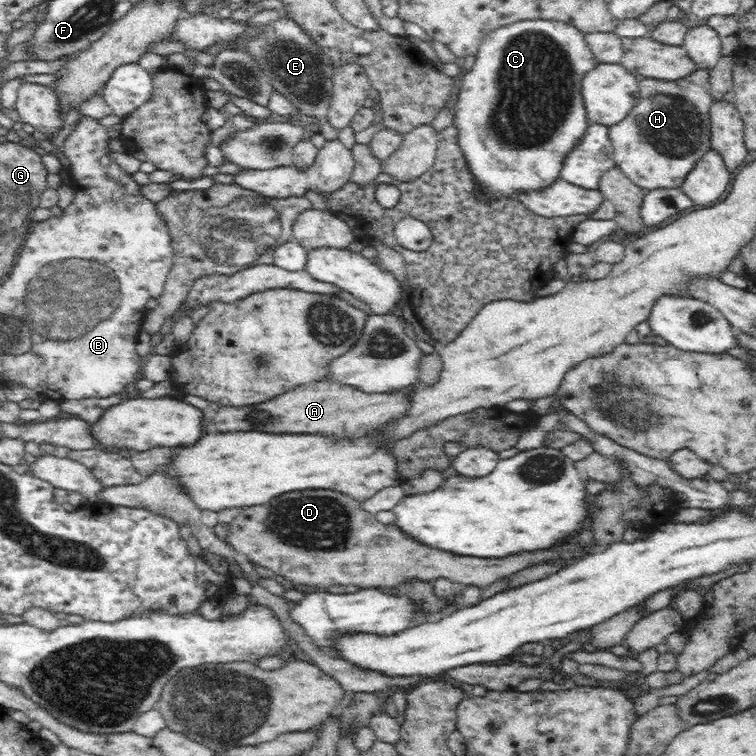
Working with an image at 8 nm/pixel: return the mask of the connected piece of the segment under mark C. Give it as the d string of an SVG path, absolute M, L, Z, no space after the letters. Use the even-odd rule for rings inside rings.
M534 20L534 22L516 22L510 26L496 28L488 36L484 36L482 44L479 46L479 52L475 55L476 63L472 69L464 69L457 79L457 92L460 98L456 102L456 127L458 127L458 141L460 147L472 173L476 175L478 183L482 185L484 195L495 197L496 195L512 196L514 192L520 189L539 189L548 186L555 178L559 177L562 168L562 160L565 159L566 153L578 142L578 139L585 133L588 128L588 117L585 116L583 98L581 97L581 82L583 76L589 71L596 68L598 62L590 47L585 41L585 34L577 28L564 24L563 22L544 22L544 20Z

